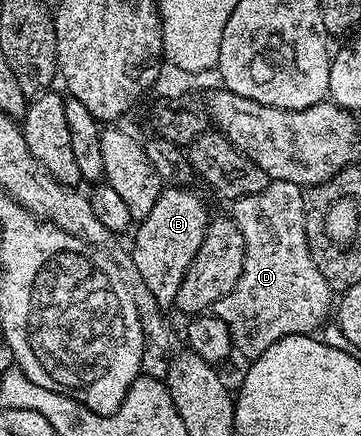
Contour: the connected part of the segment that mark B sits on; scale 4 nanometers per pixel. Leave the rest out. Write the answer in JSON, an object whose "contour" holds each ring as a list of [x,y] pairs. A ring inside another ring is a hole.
{"contour":[[[172,184],[161,189],[160,194],[154,200],[154,208],[150,208],[150,212],[145,218],[139,219],[135,227],[136,239],[132,242],[130,260],[142,276],[142,284],[150,290],[150,296],[162,308],[171,307],[175,303],[184,274],[190,268],[194,256],[198,256],[198,248],[202,248],[202,240],[206,236],[206,228],[210,221],[210,213],[208,214],[207,208],[204,207],[203,200],[194,191],[187,190],[188,188],[184,184]]]}

